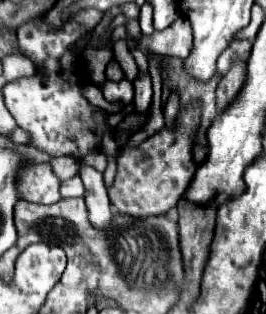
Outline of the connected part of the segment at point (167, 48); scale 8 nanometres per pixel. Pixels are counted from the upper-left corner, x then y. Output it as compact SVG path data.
M179 16L169 28L155 32L151 36L139 36L137 48L141 52L151 52L159 56L175 56L175 58L187 58L193 48L193 34L191 24L185 16Z

